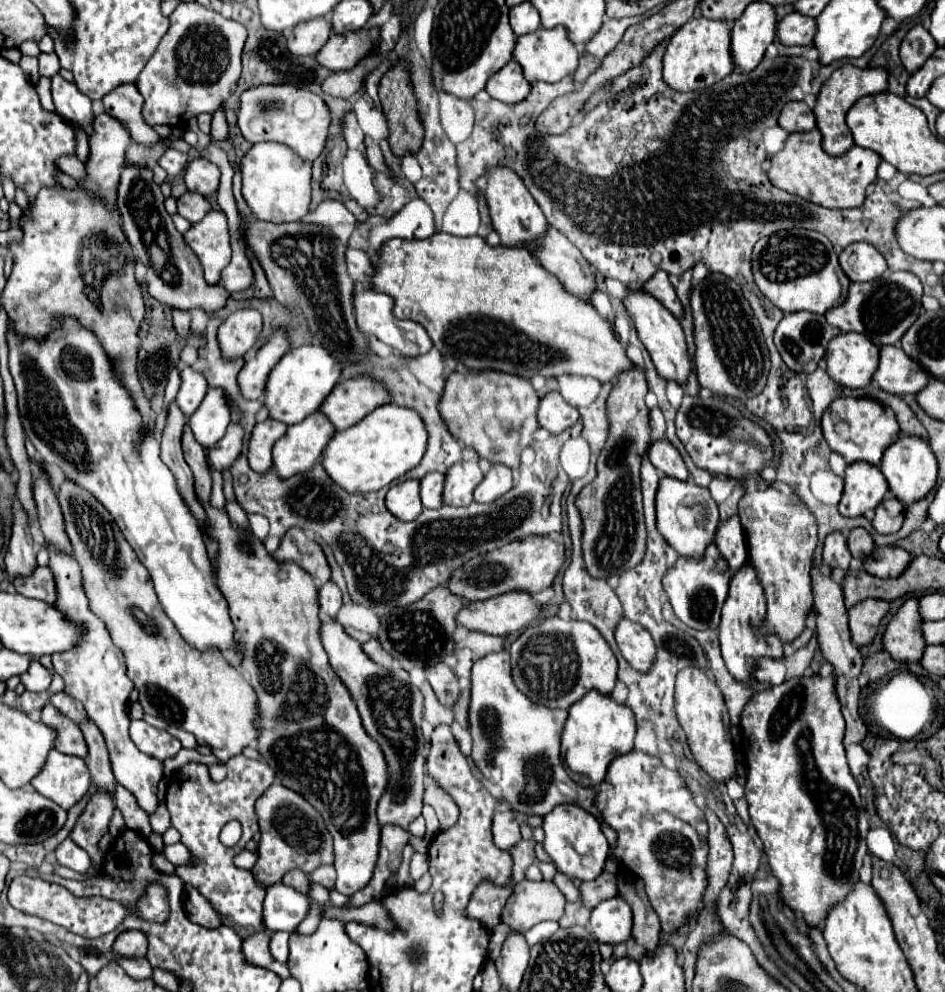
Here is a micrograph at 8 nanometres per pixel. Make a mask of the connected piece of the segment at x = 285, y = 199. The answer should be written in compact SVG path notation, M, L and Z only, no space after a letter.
M258 142L242 158L240 170L242 196L258 220L282 224L296 222L308 214L312 164L302 160L292 148L278 142Z

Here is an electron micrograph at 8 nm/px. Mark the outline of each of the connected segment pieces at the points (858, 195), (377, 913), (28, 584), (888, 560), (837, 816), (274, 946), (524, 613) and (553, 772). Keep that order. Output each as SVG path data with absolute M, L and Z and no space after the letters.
M820 130L796 132L786 140L784 150L772 156L772 166L768 170L770 182L790 194L798 194L804 200L826 208L854 208L862 206L866 198L866 188L876 180L876 168L882 158L860 146L852 146L846 154L834 158L822 150Z
M370 902L362 908L352 908L348 912L344 912L342 908L328 908L324 918L338 918L344 922L360 922L360 924L368 924L368 926L376 926L376 928L386 928L386 930L394 930L394 922L390 920L386 908L382 908L380 902Z
M38 566L32 576L16 578L14 586L22 596L44 600L48 604L56 602L56 584L54 584L54 574L50 572L50 568Z
M896 546L876 548L864 562L862 568L878 578L896 578L910 564L912 556Z
M792 678L766 692L756 692L742 714L742 750L748 764L746 800L752 826L762 840L770 870L778 880L780 900L800 912L810 928L822 928L832 904L842 902L860 880L862 860L868 854L864 816L858 784L850 774L844 754L844 720L834 692L834 678Z
M276 932L272 934L270 940L270 952L278 962L286 962L288 960L288 932Z
M506 592L482 602L470 602L458 612L456 622L472 632L506 636L524 630L538 618L540 606L526 592Z
M506 650L486 654L472 666L472 696L468 708L468 724L472 734L470 760L480 772L502 790L506 800L520 814L548 814L556 804L576 804L590 810L598 818L610 850L617 841L616 832L596 810L596 788L582 788L576 784L560 758L560 734L568 712L550 710L542 704L530 702L512 682L510 654Z

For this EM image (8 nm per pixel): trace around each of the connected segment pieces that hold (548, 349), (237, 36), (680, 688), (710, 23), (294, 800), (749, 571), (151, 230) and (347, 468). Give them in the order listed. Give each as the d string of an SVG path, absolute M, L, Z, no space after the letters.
M436 232L426 240L392 238L382 246L380 256L372 278L374 290L390 294L396 302L394 316L422 324L440 354L452 356L460 368L492 368L526 378L534 374L546 378L576 374L596 378L600 384L614 384L620 372L634 368L634 362L626 356L626 348L614 332L614 320L600 316L590 302L570 296L562 288L562 282L544 270L526 248L492 248L480 236L458 238Z
M182 2L170 16L170 28L162 36L156 52L142 68L136 88L144 96L144 120L150 126L168 124L168 126L186 126L186 122L202 112L214 114L216 108L228 98L230 86L240 78L240 54L246 40L246 28L240 22L226 20L218 12L200 6L198 2Z
M684 668L676 678L676 714L686 732L688 746L696 764L712 776L714 782L724 784L736 776L736 756L730 738L730 718L720 688L700 668Z
M696 16L680 30L676 30L674 36L668 40L664 52L662 78L666 80L666 84L676 92L692 92L708 88L732 73L734 64L730 60L730 28L730 22L726 24L724 20L708 20Z
M276 782L256 800L256 814L262 838L258 860L252 872L264 888L282 882L282 876L294 868L300 868L302 872L314 872L316 868L334 862L332 836L326 830L322 816L318 816L316 808L302 794Z
M750 560L732 576L730 582L730 592L728 598L722 606L722 620L718 626L718 636L720 636L720 646L722 646L722 658L730 670L730 674L740 680L750 684L752 674L756 670L756 660L760 656L770 656L770 658L782 658L782 642L770 634L770 636L756 636L754 626L760 624L766 616L766 598L764 598L764 588L756 576L756 568L750 564Z
M124 164L118 186L118 208L122 214L128 242L134 246L138 258L148 268L146 272L148 292L156 300L180 310L202 308L208 314L220 310L226 304L230 294L218 284L216 286L206 284L198 258L186 244L184 236L174 228L172 216L164 208L162 190L152 180L150 168L128 168L128 164Z
M386 404L348 430L338 432L326 446L322 464L346 492L374 492L416 468L426 452L426 444L428 432L420 414L414 408Z

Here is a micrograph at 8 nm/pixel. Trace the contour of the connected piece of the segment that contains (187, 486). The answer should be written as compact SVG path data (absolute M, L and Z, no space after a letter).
M170 404L170 412L168 412L168 422L160 440L160 448L162 448L162 462L172 470L172 474L176 476L178 482L178 490L182 492L182 498L186 500L186 504L190 506L192 514L196 516L200 528L202 528L202 520L204 520L204 510L202 504L198 502L196 494L194 494L194 480L192 480L192 470L186 464L184 456L182 456L182 446L180 446L180 438L182 438L182 430L184 430L184 414L182 410L174 404Z

